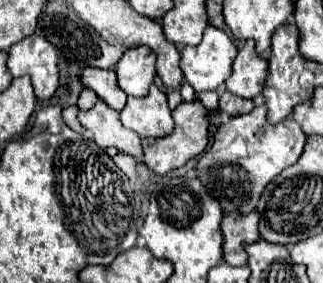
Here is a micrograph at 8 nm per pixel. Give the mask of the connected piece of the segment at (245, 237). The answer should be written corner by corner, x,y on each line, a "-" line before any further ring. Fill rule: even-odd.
253,211
251,215
225,215
221,221
223,231
223,261
239,267
247,263
247,253
243,249
245,243
255,243
259,239
257,233
259,215

